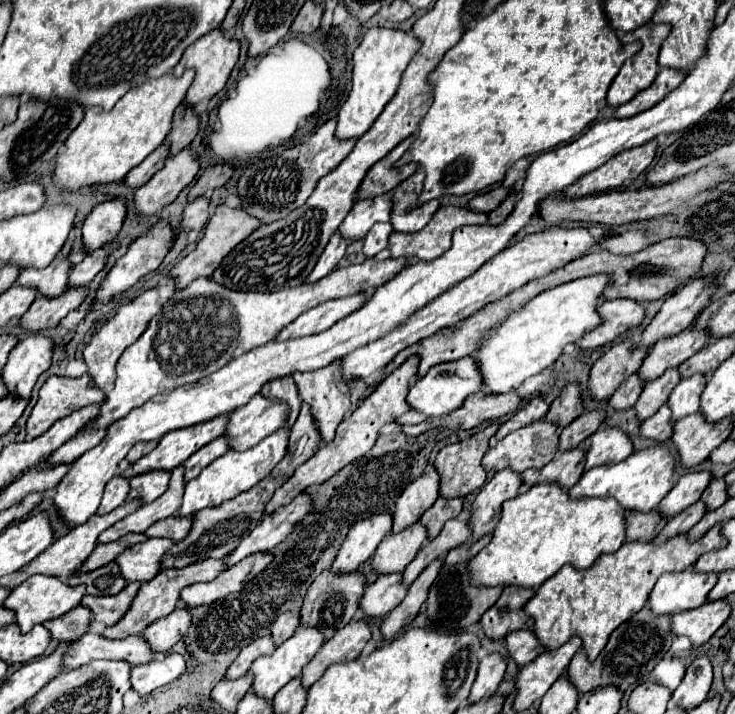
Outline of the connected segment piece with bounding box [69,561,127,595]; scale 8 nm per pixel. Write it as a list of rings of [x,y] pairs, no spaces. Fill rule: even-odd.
[[[115,561],[87,573],[77,573],[69,579],[71,585],[85,583],[87,595],[117,595],[125,585],[125,577],[119,571],[119,565]]]

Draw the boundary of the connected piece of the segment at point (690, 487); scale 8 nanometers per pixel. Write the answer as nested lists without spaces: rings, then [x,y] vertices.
[[[695,471],[683,475],[677,481],[677,485],[667,493],[667,497],[659,503],[657,511],[667,519],[679,515],[681,511],[685,511],[687,507],[691,507],[701,499],[701,493],[709,485],[709,481],[711,481],[709,471]]]

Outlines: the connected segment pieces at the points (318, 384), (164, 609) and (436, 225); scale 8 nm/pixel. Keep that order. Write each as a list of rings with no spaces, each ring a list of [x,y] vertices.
[[[335,359],[333,363],[329,363],[327,367],[317,369],[317,371],[305,371],[305,373],[295,371],[293,373],[293,379],[297,383],[297,389],[299,389],[301,399],[311,405],[313,417],[319,421],[319,431],[321,431],[323,443],[329,443],[333,439],[333,435],[335,435],[337,425],[343,421],[345,413],[351,407],[349,385],[347,385],[347,381],[343,379],[343,373],[341,373],[341,359]]]
[[[205,559],[205,561],[191,563],[191,565],[183,567],[183,569],[167,569],[167,571],[157,573],[151,581],[147,581],[147,583],[141,585],[141,591],[137,593],[137,599],[133,601],[133,607],[127,611],[125,619],[121,619],[113,627],[107,627],[103,631],[103,635],[109,637],[109,639],[121,639],[121,637],[143,633],[143,629],[147,625],[151,625],[153,621],[161,619],[161,617],[167,617],[169,613],[173,613],[179,607],[183,587],[189,587],[189,585],[193,585],[197,581],[213,581],[221,571],[225,571],[223,559]]]
[[[453,205],[439,207],[437,213],[433,215],[431,223],[427,223],[421,231],[417,231],[417,233],[397,233],[397,231],[393,231],[391,233],[391,237],[389,237],[391,257],[393,259],[405,257],[405,259],[415,259],[415,261],[433,261],[433,259],[441,257],[451,247],[451,233],[457,227],[477,225],[477,223],[487,223],[487,215],[485,213],[473,213],[467,207],[453,207]]]

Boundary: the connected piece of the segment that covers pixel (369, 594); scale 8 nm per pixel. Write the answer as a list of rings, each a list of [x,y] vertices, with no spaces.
[[[401,573],[383,575],[365,589],[359,601],[359,609],[369,619],[381,619],[403,601],[405,593],[407,593],[407,587],[401,583]]]

